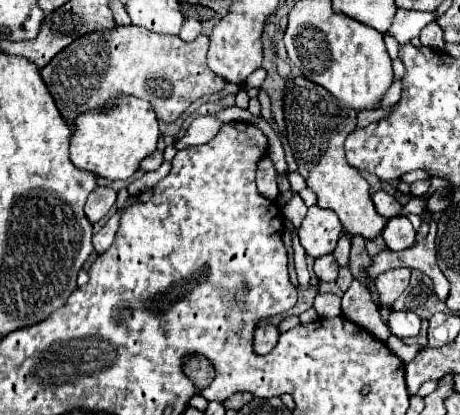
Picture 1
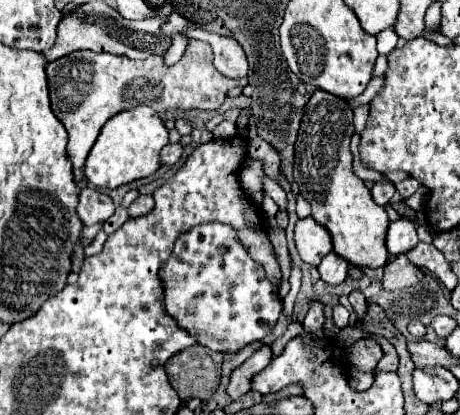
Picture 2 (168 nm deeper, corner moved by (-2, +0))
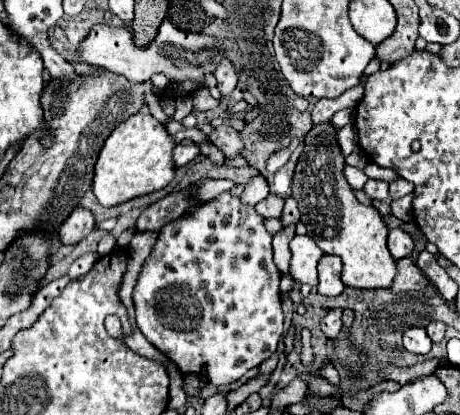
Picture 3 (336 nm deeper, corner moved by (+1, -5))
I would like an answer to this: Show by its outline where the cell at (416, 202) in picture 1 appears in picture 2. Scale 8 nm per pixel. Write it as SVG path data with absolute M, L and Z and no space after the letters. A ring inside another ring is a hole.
M316 89L302 115L302 123L296 139L294 179L300 185L300 193L312 205L312 217L324 223L332 235L334 251L356 267L382 267L390 257L386 251L386 211L372 201L372 195L362 179L352 171L350 137L354 133L354 113L348 101Z

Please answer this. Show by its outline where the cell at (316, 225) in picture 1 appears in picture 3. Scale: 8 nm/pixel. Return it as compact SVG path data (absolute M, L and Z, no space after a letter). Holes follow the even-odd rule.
M295 236L289 242L291 248L291 266L289 266L289 274L293 276L293 280L301 282L301 284L309 284L309 286L317 286L317 262L323 256L321 248L317 248L315 240L305 236Z

